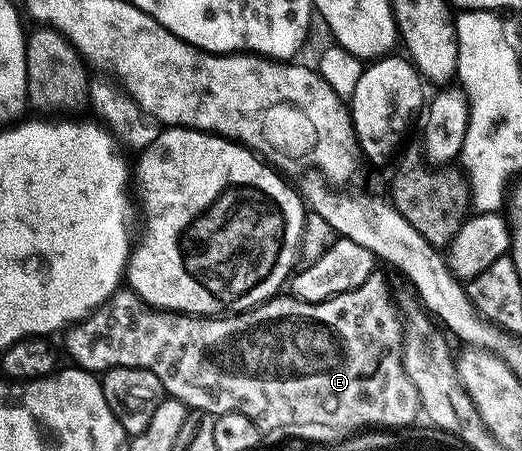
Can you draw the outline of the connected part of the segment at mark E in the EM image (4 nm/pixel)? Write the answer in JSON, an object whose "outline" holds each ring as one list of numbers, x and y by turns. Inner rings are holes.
{"outline":[[375,278,364,284,362,288,354,288,345,294,337,294,321,302,305,302,290,294,276,294,255,308,218,316,184,316,182,312,165,312,151,308,135,292,118,290,91,315,70,325,66,329,65,337,67,336,67,352,75,359,72,361,92,374,102,374,108,368,121,366,144,368,157,374,157,378,161,378,161,386,170,399,181,401,182,404,187,405,188,409,211,412,215,417,226,412,240,412,258,426,260,433,267,434,267,432,279,432,282,428,303,428,306,424,316,424,317,427,329,428,328,430,338,430,354,425,360,425,364,430,403,430,414,425,418,421,415,419,420,419,421,409,417,390,408,378,407,371,403,369,404,333,404,321,402,319,399,321,399,312,395,309,390,294,387,293,386,282]]}

